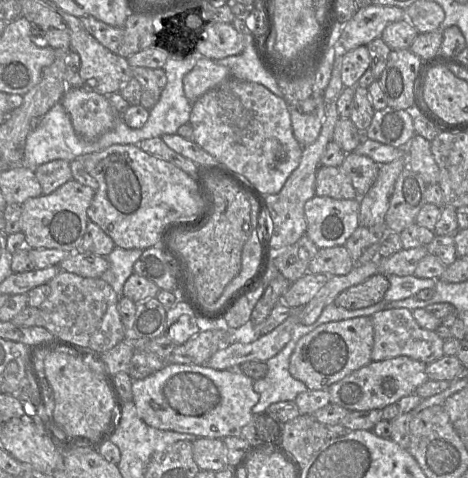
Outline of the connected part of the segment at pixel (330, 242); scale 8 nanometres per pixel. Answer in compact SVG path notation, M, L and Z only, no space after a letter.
M317 196L304 206L305 235L318 249L345 245L359 227L359 199L334 199Z

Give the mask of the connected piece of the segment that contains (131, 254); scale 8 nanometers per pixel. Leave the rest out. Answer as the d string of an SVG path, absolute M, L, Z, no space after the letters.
M115 247L107 256L109 267L100 278L111 285L119 297L123 296L123 286L126 280L134 273L134 263L143 251L141 249Z

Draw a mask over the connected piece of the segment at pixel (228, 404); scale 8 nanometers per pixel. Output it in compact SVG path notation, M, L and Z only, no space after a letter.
M166 363L161 370L147 378L133 380L132 401L139 418L158 430L192 434L197 438L240 437L242 428L252 418L252 407L259 400L259 395L253 389L253 381L239 369L216 370L207 365Z

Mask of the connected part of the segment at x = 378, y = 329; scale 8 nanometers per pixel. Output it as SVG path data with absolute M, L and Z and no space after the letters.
M391 308L378 311L371 316L374 329L372 361L381 361L398 356L407 356L429 364L444 356L444 340L435 331L422 328L406 308Z

